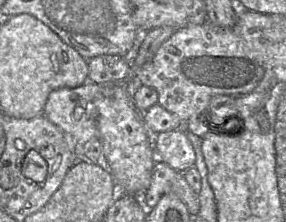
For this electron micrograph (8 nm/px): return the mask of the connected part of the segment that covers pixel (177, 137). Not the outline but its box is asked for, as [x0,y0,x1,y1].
[154,129,196,172]

